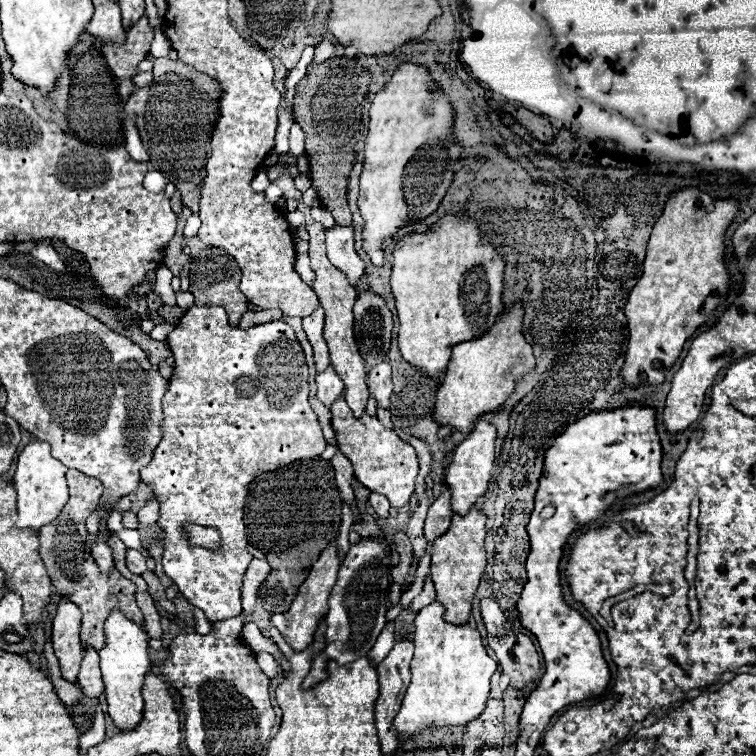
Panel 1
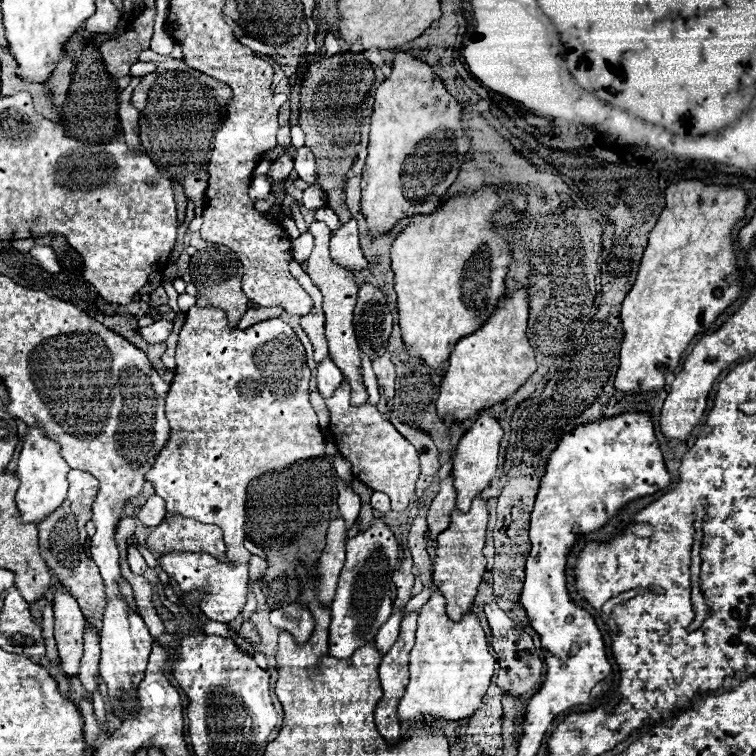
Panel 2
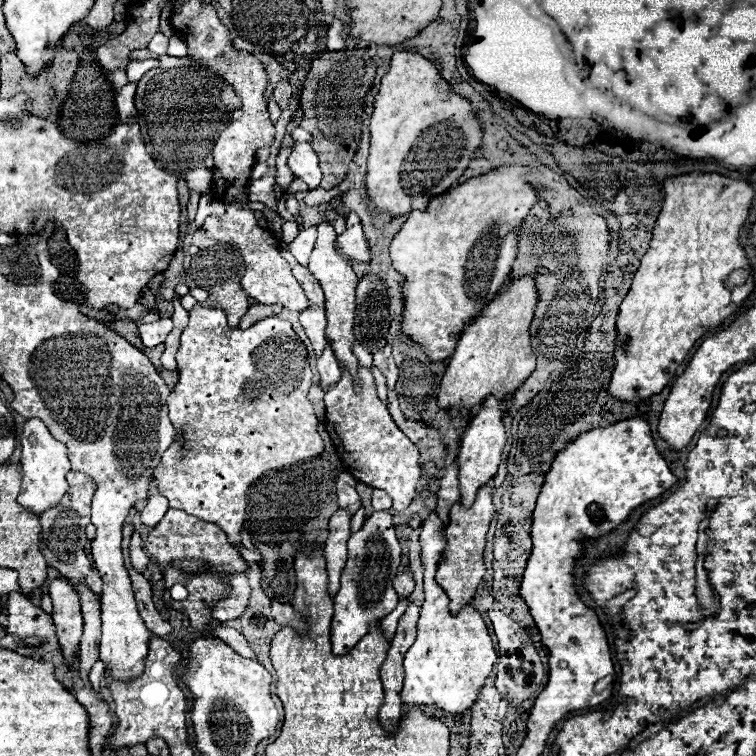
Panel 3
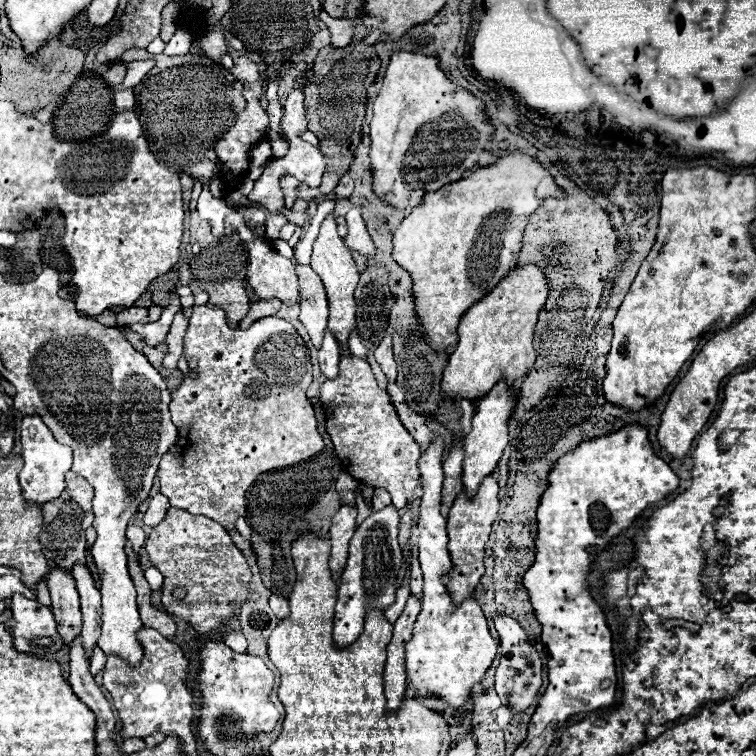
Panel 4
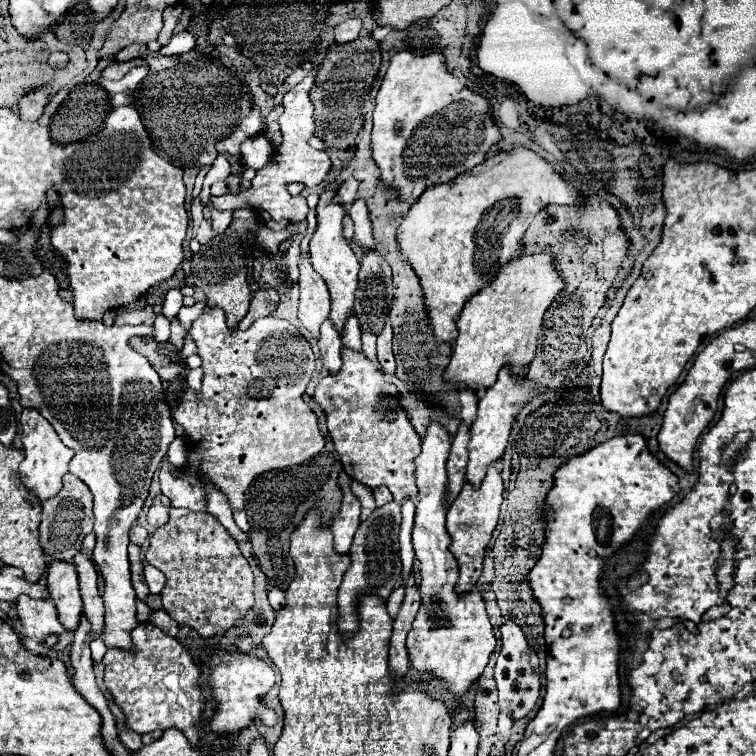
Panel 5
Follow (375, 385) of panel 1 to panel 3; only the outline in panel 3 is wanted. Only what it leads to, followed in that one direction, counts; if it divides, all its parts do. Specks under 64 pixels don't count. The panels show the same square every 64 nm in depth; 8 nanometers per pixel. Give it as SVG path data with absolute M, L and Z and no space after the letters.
M386 346L384 350L374 354L374 366L386 376L386 386L388 386L388 390L392 390L396 384L396 378L398 378L398 368L390 354L390 346Z

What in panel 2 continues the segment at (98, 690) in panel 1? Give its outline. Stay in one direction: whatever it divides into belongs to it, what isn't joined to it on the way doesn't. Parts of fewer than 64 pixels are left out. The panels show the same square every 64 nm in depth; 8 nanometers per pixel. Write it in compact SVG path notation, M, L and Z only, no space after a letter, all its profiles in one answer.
M94 630L84 634L84 656L80 664L80 682L86 688L86 692L94 694L100 686L98 678L98 658L100 658L100 648L98 648L98 636Z

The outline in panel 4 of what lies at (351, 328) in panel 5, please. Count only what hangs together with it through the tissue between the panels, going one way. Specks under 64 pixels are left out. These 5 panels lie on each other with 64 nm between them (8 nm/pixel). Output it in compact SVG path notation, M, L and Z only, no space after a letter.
M356 330L350 334L350 340L348 340L348 350L350 350L350 354L352 354L352 356L362 358L362 360L368 360L368 350L366 350L366 346L362 344L362 340L358 338Z

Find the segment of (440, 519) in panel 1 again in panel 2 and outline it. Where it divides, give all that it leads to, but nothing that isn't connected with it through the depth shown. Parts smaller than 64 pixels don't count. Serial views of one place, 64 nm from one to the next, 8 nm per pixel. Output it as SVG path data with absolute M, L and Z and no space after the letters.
M448 476L446 480L440 482L440 490L438 490L438 494L432 500L430 510L428 510L428 536L432 540L436 540L436 536L440 532L444 532L450 524L452 508L456 508L456 504L454 504L456 496L454 494L456 494L456 490L452 484L452 476Z

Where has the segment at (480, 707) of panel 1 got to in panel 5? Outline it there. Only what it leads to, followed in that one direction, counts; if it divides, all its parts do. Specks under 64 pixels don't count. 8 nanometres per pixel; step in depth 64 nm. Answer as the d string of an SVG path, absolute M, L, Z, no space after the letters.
M432 422L428 426L424 440L422 440L422 452L414 460L414 464L416 464L416 486L418 486L420 502L416 504L416 522L414 522L414 530L412 530L412 544L414 544L414 550L416 550L416 560L420 562L420 572L422 572L422 584L420 584L422 606L420 606L418 616L416 616L412 630L408 634L406 650L408 650L408 656L410 656L410 666L418 676L438 680L444 688L448 688L450 694L460 698L482 676L484 668L488 666L492 652L496 650L496 638L492 634L492 624L488 620L480 592L468 592L468 594L462 594L462 596L458 596L454 592L454 584L458 580L458 564L456 564L456 558L452 556L452 552L448 550L450 536L446 532L446 508L444 508L448 452L450 452L448 432L440 424Z

